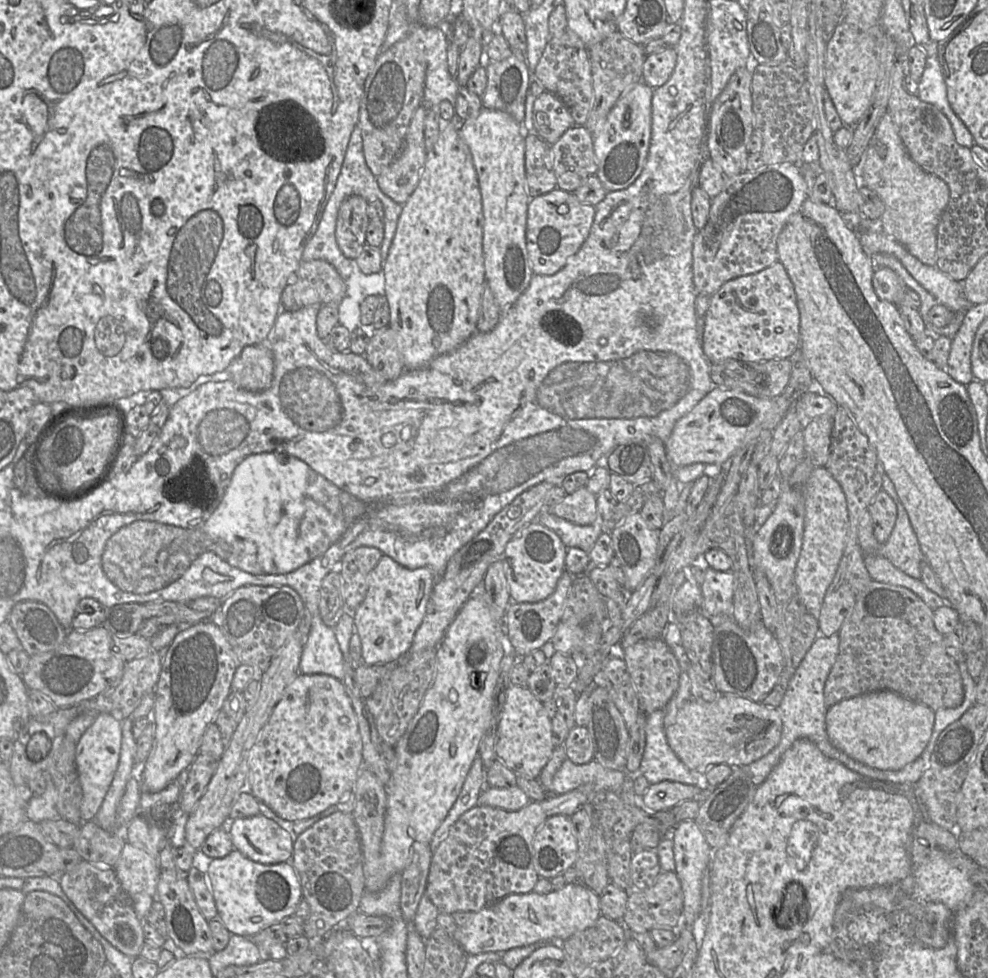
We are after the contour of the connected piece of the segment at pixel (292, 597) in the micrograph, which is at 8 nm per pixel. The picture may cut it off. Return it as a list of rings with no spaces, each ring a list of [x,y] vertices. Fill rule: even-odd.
[[[243,586],[222,600],[211,620],[231,645],[240,664],[253,666],[258,675],[270,665],[275,653],[299,627],[305,610],[300,595],[290,586]]]

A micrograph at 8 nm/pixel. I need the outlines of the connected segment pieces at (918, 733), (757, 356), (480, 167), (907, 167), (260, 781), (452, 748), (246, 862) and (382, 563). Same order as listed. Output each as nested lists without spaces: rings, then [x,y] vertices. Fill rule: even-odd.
[[[879,690],[845,699],[826,713],[830,743],[852,759],[880,770],[896,771],[916,760],[932,735],[935,712],[893,691]]]
[[[779,261],[758,272],[726,281],[710,296],[709,308],[704,316],[701,345],[710,363],[727,359],[746,363],[789,359],[800,345],[800,314],[794,286]]]
[[[484,107],[475,116],[460,122],[459,132],[471,152],[481,194],[485,281],[500,306],[502,314],[502,310],[513,305],[526,291],[534,275],[526,245],[526,216],[530,197],[527,194],[525,183],[525,137],[521,134],[521,123],[510,114]]]
[[[889,113],[881,118],[874,135],[862,154],[862,160],[855,168],[861,184],[875,191],[884,203],[884,212],[879,219],[882,231],[893,236],[924,264],[935,265],[937,227],[949,201],[949,187],[941,178],[926,172],[912,160]]]
[[[299,673],[286,687],[249,757],[247,789],[277,816],[300,821],[337,804],[353,788],[363,767],[357,716],[342,680]]]
[[[481,590],[475,591],[461,607],[436,650],[434,680],[395,746],[395,768],[387,785],[380,854],[374,861],[364,862],[365,890],[368,892],[381,891],[393,875],[400,874],[405,869],[411,861],[415,844],[430,844],[434,832],[455,803],[492,719],[502,658],[513,652],[509,649],[505,627],[493,619],[486,593]]]
[[[236,849],[223,858],[213,859],[207,871],[207,878],[218,918],[231,934],[245,937],[252,937],[270,925],[294,915],[299,901],[303,898],[302,888],[291,862],[266,865],[252,861]]]
[[[382,555],[369,575],[364,601],[352,612],[354,633],[361,640],[363,664],[393,665],[408,654],[415,632],[425,616],[436,579],[427,567],[409,569]]]

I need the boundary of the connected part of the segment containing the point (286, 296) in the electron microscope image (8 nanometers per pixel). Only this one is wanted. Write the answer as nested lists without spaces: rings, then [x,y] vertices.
[[[322,259],[301,261],[281,294],[281,310],[297,311],[313,304],[339,304],[346,283],[335,267]]]

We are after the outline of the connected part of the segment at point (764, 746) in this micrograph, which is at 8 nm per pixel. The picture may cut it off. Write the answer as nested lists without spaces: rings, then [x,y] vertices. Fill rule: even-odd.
[[[719,694],[713,702],[691,698],[675,714],[674,722],[665,729],[666,738],[673,752],[691,771],[704,776],[707,770],[717,764],[731,767],[747,766],[767,755],[774,749],[782,733],[782,720],[777,709],[768,708],[761,702],[735,694]]]

